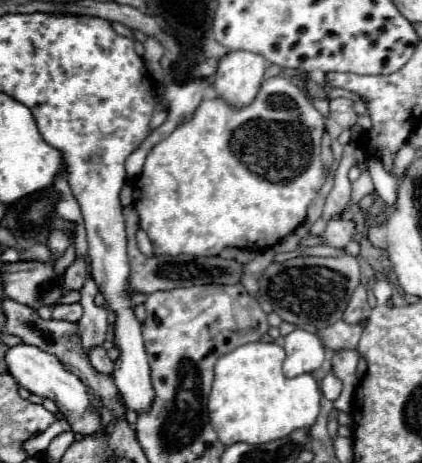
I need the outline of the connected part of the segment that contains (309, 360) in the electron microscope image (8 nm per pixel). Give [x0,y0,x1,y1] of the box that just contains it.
[283,329,325,377]

